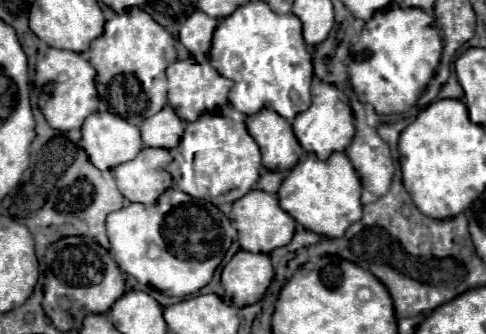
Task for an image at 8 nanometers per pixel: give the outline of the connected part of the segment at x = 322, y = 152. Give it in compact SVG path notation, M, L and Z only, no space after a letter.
M316 76L312 80L312 106L306 112L300 112L292 126L294 126L294 134L300 146L306 152L314 152L320 160L326 160L332 152L346 150L356 132L348 96L342 90L334 88L332 84L322 82Z

